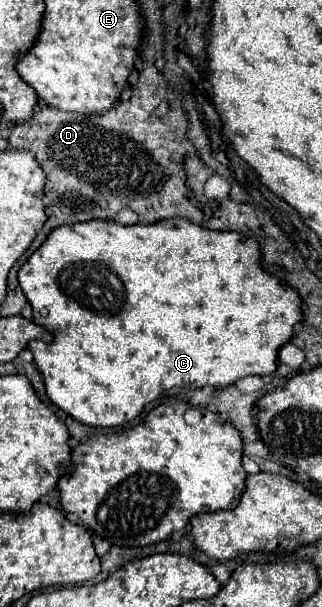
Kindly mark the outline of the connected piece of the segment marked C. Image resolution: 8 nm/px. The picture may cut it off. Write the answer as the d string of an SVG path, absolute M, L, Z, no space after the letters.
M164 219L160 223L136 223L120 225L116 221L88 221L76 225L64 225L54 229L38 251L18 271L20 287L32 305L34 321L44 325L52 335L52 343L32 341L28 349L34 353L34 361L44 377L46 393L54 405L64 409L76 421L92 427L118 427L136 419L142 409L162 397L178 395L186 389L200 389L206 385L228 387L246 375L272 375L278 367L278 349L292 339L294 325L302 319L302 299L296 289L282 283L268 273L262 265L260 245L236 231L210 231L188 219Z

